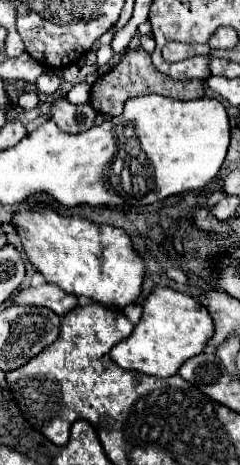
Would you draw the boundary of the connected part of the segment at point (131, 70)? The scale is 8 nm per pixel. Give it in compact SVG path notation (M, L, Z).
M141 47L137 49L129 49L127 55L121 59L121 63L105 73L103 77L99 77L95 81L95 85L91 87L91 105L107 115L107 117L115 117L123 111L123 103L131 97L141 97L141 95L165 95L171 99L179 99L179 101L189 101L189 99L201 99L203 97L203 81L193 79L193 81L173 81L169 77L163 77L163 73L159 73L155 69L155 65L151 65L151 57L149 53L145 53Z

